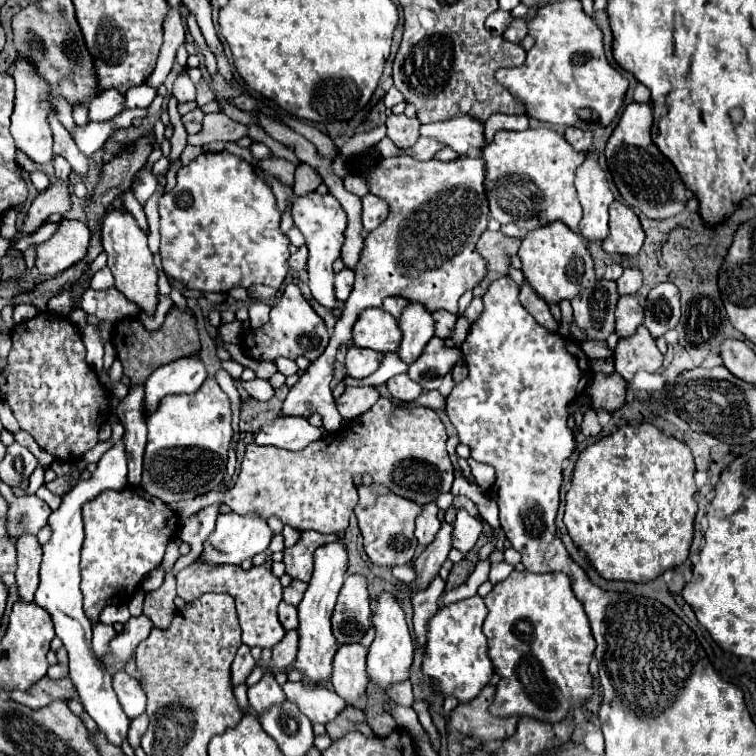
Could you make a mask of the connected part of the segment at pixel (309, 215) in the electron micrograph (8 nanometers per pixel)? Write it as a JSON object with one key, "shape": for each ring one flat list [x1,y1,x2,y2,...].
{"shape":[[310,191,302,197,296,197,296,201,292,205,292,219,294,219,294,225,306,237,306,247,310,251,308,265,306,265,306,271,310,275,310,291,320,305,336,309,338,301,334,297,332,263,340,257,340,249,342,249,342,243,344,243,346,213,332,195,320,195,318,191]]}

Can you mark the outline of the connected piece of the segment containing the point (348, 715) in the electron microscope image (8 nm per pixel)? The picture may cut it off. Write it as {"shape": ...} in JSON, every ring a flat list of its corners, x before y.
{"shape":[[346,707,342,713,338,713,338,717,334,721,330,721,326,725,326,731,332,739,340,739,342,735,350,733,356,727,356,723,360,723,360,721,364,721,364,713,356,707]]}

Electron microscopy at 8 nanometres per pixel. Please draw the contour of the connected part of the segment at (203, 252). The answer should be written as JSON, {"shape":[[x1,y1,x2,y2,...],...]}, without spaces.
{"shape":[[228,151,200,153,190,165,180,167,178,183,172,191,164,193,158,203,160,211,160,255,162,267,168,277,182,281,188,289,200,291,228,291,236,285,250,287,264,283,278,289,288,273,288,237,280,233,280,213,274,195,264,179,258,177,254,167,242,157]]}

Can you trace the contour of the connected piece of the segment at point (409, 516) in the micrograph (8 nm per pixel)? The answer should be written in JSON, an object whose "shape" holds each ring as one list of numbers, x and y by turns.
{"shape":[[360,485,358,487,360,501,354,507,360,533,364,537,364,551,368,553,372,563,378,565,408,565,416,553,418,539,414,537,414,519,422,511,422,507,414,501,394,495,390,489,382,485]]}

